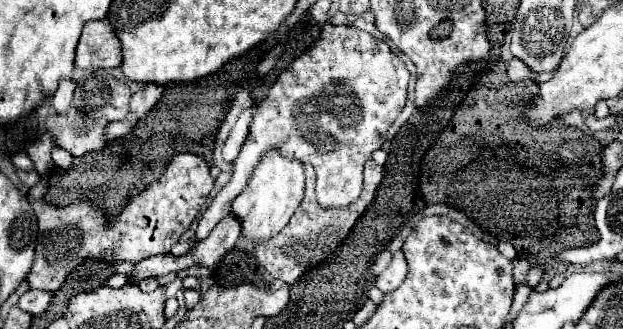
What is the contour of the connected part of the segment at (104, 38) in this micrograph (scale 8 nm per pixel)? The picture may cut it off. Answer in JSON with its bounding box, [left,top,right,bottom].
[76,19,120,69]

